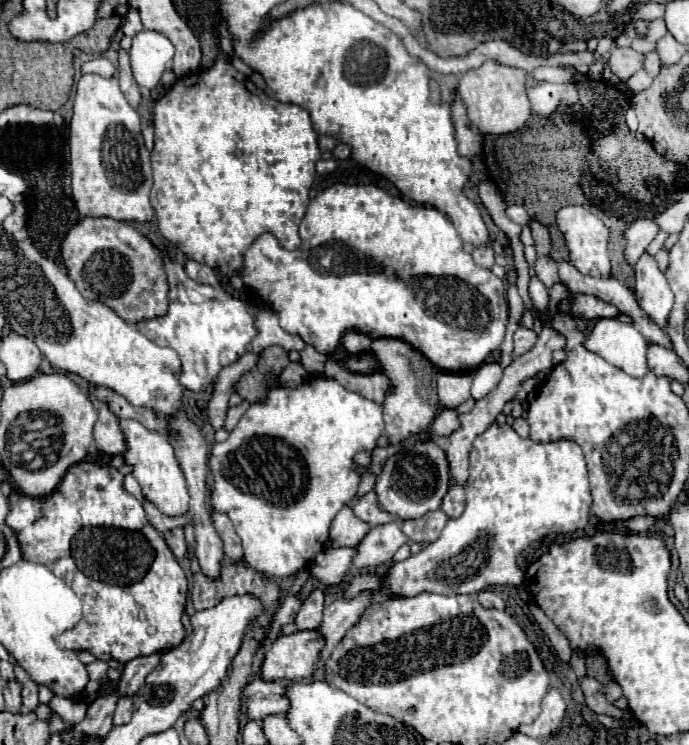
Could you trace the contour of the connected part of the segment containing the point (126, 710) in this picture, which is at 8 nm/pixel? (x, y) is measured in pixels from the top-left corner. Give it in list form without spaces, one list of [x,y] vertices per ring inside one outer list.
[[[129,696],[119,698],[117,710],[115,710],[115,714],[113,714],[113,724],[115,724],[115,726],[117,726],[117,724],[127,724],[127,722],[131,720],[131,716],[133,716],[133,700],[131,700]]]

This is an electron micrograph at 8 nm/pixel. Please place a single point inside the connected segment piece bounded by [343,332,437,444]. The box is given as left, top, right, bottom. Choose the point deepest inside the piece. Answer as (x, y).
(409, 409)

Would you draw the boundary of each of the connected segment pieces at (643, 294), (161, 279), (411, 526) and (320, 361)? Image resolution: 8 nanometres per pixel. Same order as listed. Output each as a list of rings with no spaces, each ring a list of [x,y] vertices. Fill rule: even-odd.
[[[642,254],[635,266],[635,297],[643,312],[653,318],[655,324],[667,326],[669,312],[673,308],[673,292],[665,274],[657,268],[653,256]]]
[[[93,216],[81,218],[61,242],[61,260],[81,296],[113,308],[129,324],[165,316],[169,308],[169,284],[163,256],[127,222]]]
[[[433,510],[427,512],[425,516],[417,518],[417,520],[405,520],[403,522],[403,532],[409,536],[411,542],[419,542],[419,544],[429,544],[433,540],[437,540],[437,536],[441,534],[443,526],[447,524],[447,516],[445,512]]]
[[[307,344],[303,350],[301,350],[301,364],[303,368],[313,374],[313,372],[323,372],[323,366],[327,362],[327,356],[317,352],[311,344]]]

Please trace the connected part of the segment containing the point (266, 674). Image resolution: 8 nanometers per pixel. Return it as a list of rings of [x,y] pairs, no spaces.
[[[319,630],[293,632],[279,636],[263,660],[263,678],[265,680],[311,680],[315,666],[319,662],[319,652],[323,650],[325,640]]]

